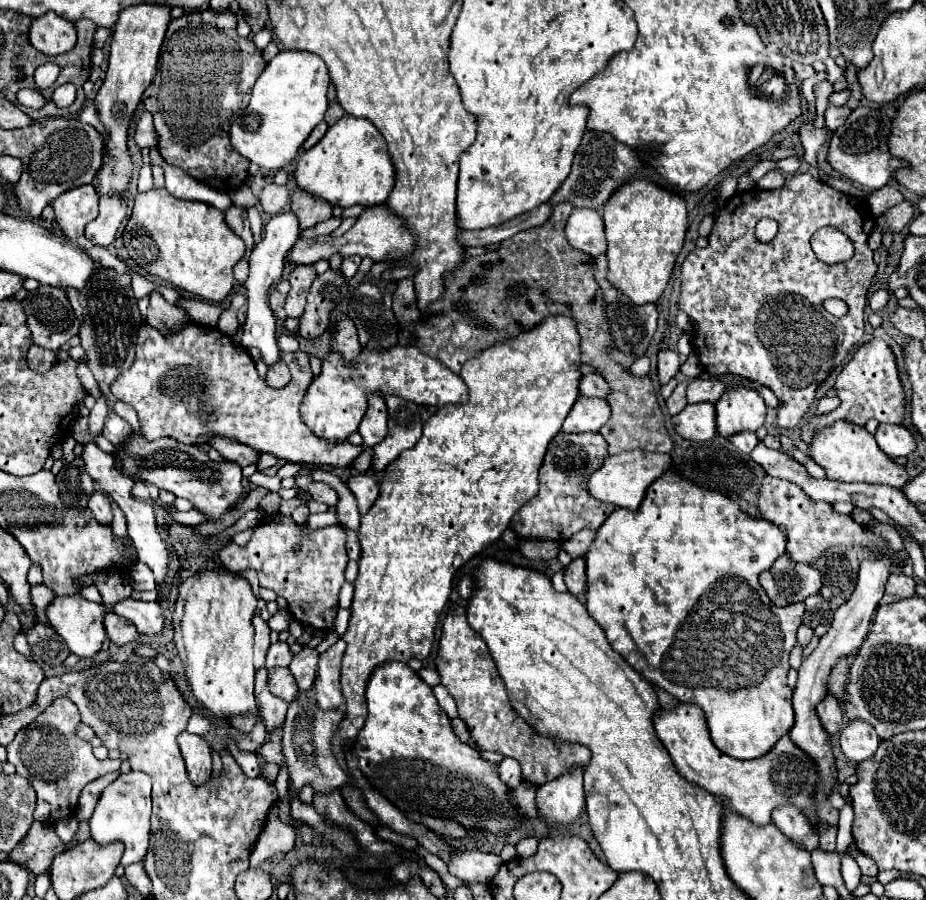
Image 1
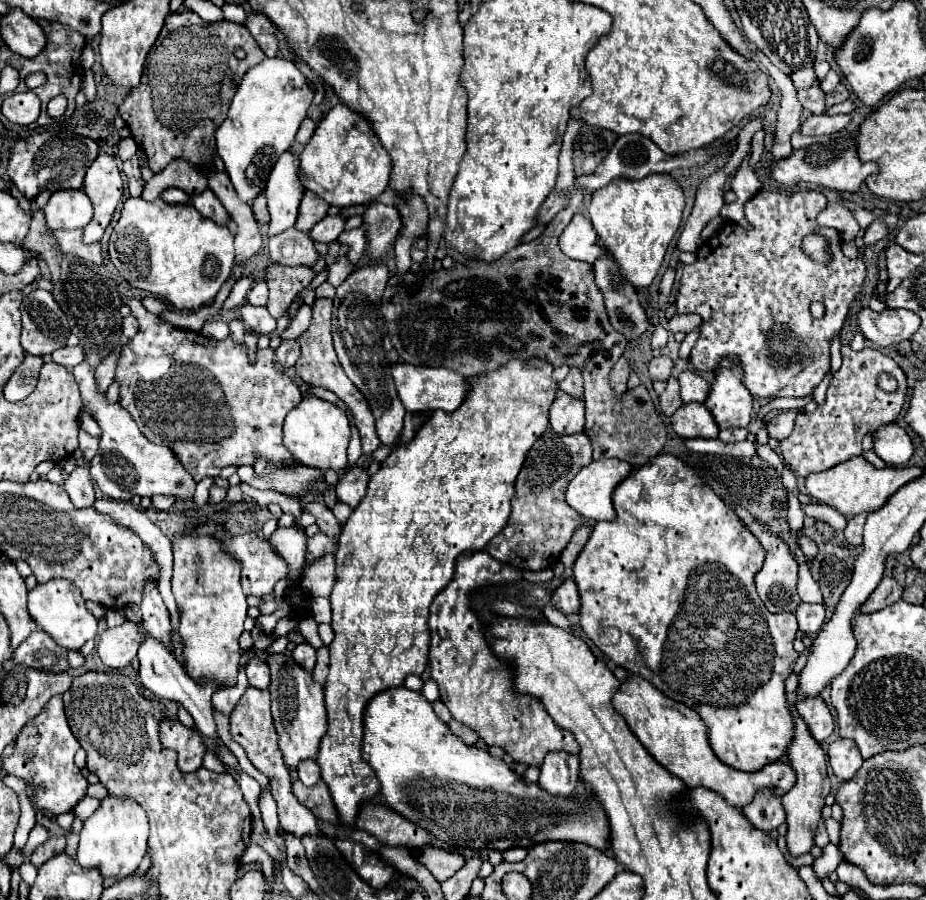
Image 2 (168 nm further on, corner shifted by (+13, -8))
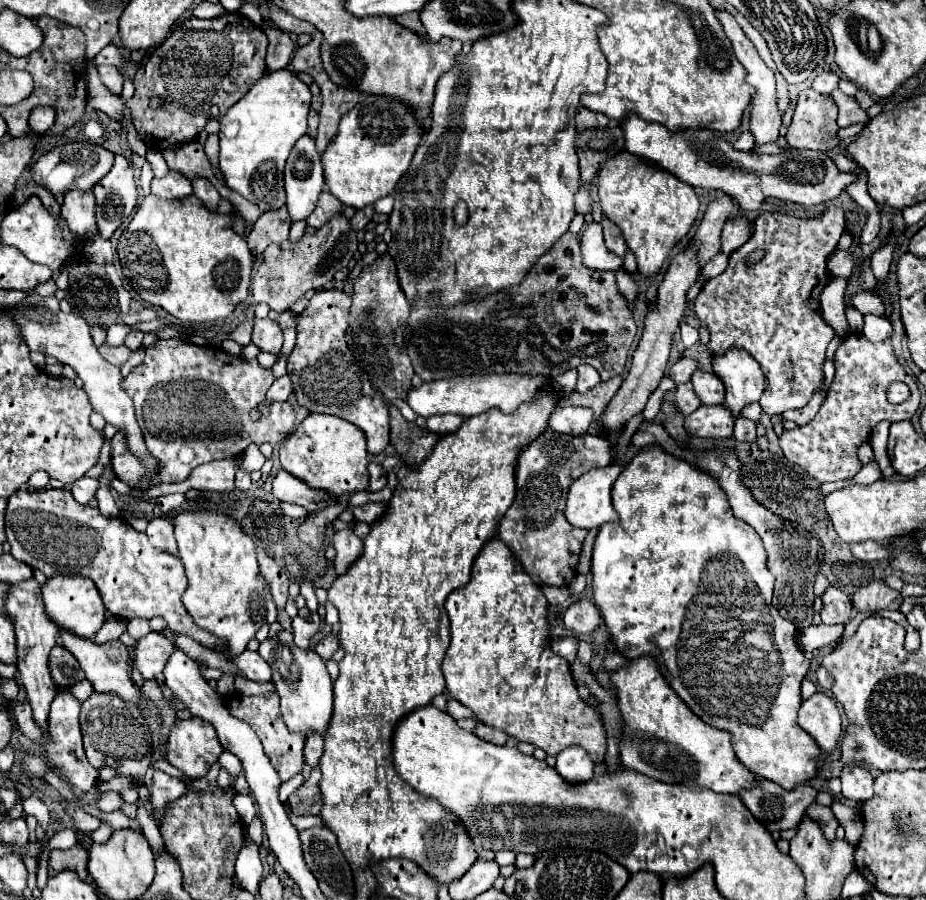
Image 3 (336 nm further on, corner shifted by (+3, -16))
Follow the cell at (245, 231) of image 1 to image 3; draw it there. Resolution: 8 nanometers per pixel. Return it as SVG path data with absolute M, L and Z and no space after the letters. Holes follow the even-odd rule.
M194 180L192 188L194 188L194 196L198 196L208 210L212 210L212 212L218 210L218 204L220 204L222 196L218 194L218 190L210 182L206 182L206 180Z

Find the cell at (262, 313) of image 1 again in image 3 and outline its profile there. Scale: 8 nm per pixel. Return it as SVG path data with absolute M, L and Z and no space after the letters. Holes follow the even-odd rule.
M306 134L292 148L284 172L286 208L290 222L306 220L310 216L310 212L316 208L322 186L324 176L320 154L314 148L314 140Z

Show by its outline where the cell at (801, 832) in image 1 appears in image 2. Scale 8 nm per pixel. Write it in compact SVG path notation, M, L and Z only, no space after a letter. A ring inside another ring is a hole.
M774 788L760 790L754 800L742 808L742 812L756 828L764 832L778 828L786 820L782 798L776 794Z

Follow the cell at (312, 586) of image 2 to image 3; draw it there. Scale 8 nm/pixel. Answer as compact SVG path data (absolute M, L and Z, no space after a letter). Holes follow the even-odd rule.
M344 528L344 530L338 530L334 534L334 540L332 540L334 548L336 548L336 558L334 558L334 570L336 574L344 574L346 568L360 556L362 552L362 540L350 530L350 528Z

